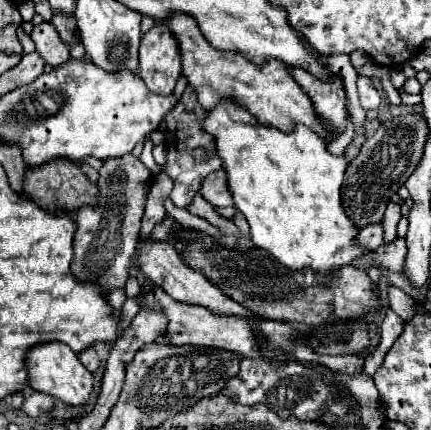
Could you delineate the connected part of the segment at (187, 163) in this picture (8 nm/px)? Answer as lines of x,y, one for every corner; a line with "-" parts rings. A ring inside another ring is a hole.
188,83
176,109
172,113
166,115
166,123
168,123
168,137
166,137
166,151
168,151
168,161
166,161
166,167
164,171
172,177
174,181
174,191
172,191
172,203
176,207
182,207
186,209
194,195
200,193
200,187
202,187
202,179
212,173
212,171
218,171
222,161
220,157
216,155
216,143
214,143
214,137
210,133
206,133
202,129
202,123
206,119
206,111
202,109
202,105
198,103
198,97
196,97
196,91
194,87

